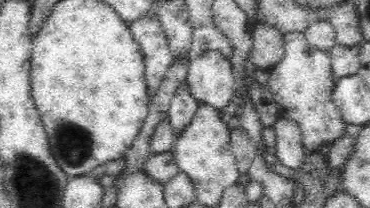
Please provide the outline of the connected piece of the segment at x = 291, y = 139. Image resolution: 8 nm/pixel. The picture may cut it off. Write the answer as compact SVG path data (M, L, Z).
M282 118L273 124L272 129L275 131L273 146L271 146L273 158L287 170L299 170L306 156L300 147L299 129L289 120Z

